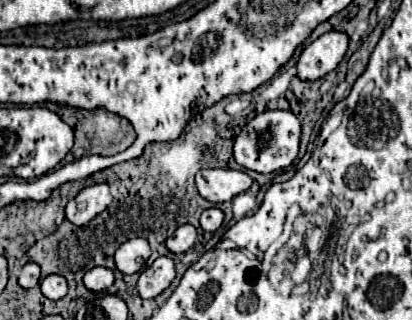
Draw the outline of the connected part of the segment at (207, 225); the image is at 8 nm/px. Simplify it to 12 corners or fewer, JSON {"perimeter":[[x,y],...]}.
{"perimeter":[[207,208],[201,214],[201,228],[215,232],[223,224],[219,208]]}

